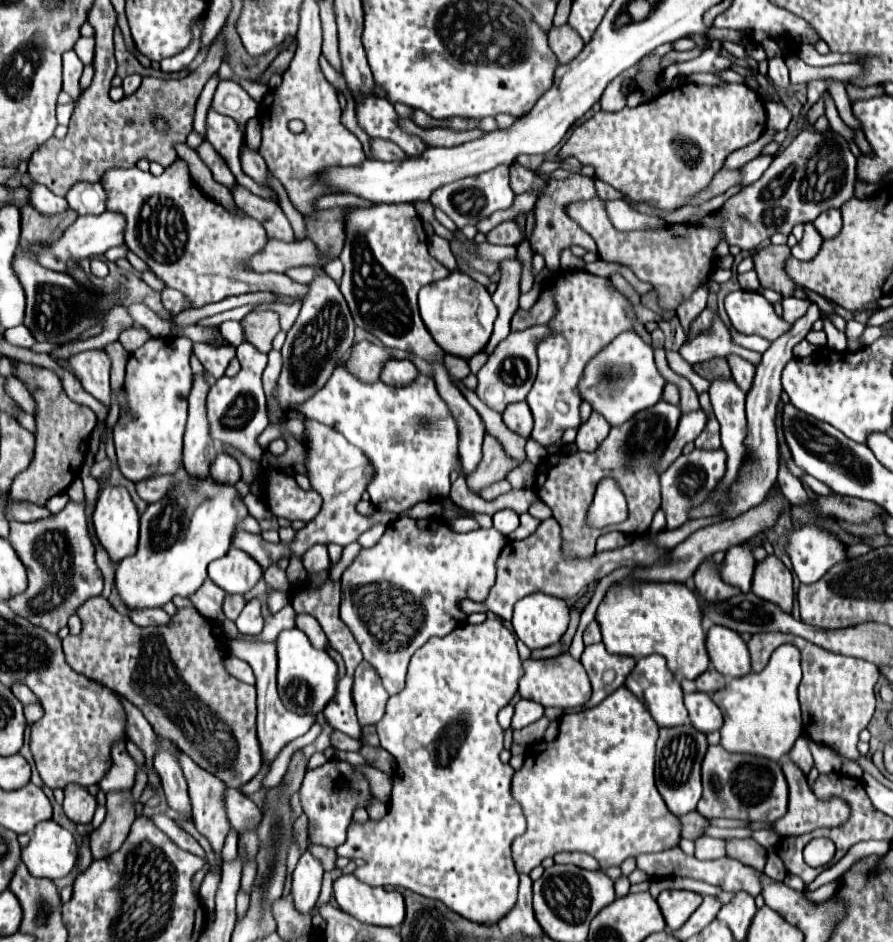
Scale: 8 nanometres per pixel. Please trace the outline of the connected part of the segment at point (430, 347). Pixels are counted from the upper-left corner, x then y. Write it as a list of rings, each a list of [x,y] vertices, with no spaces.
[[[378,204],[372,208],[350,208],[346,214],[346,246],[340,254],[344,276],[340,292],[344,294],[356,326],[380,338],[386,348],[400,348],[428,360],[434,368],[434,382],[440,396],[450,406],[460,428],[460,462],[464,476],[480,464],[484,422],[466,402],[462,392],[450,382],[444,368],[444,352],[434,342],[418,314],[418,290],[430,282],[442,280],[450,272],[428,254],[422,220],[412,204]]]

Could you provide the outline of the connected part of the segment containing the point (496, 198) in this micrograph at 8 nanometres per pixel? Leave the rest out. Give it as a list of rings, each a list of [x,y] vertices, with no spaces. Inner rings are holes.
[[[498,166],[486,174],[468,176],[458,182],[452,182],[448,186],[442,186],[430,196],[430,202],[432,202],[432,206],[446,212],[458,228],[464,228],[468,224],[476,224],[478,220],[488,218],[496,210],[506,210],[512,206],[514,192],[512,192],[510,180],[508,180],[508,166]]]

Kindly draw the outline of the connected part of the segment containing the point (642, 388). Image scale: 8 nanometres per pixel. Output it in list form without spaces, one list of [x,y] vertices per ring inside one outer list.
[[[628,330],[616,336],[592,362],[588,362],[584,378],[580,378],[580,398],[602,414],[610,426],[620,426],[640,410],[654,406],[662,396],[664,384],[666,380],[654,364],[652,348],[634,330]]]

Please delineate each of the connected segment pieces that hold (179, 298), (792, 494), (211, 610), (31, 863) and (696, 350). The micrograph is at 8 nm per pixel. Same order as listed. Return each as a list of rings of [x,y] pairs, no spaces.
[[[166,288],[162,292],[162,304],[164,308],[170,312],[170,314],[178,314],[186,308],[186,298],[184,294],[180,294],[178,290],[172,290],[172,288]]]
[[[780,454],[780,468],[778,468],[778,482],[780,482],[780,490],[782,494],[788,498],[788,502],[792,506],[800,506],[800,504],[808,504],[808,494],[804,490],[804,486],[800,484],[800,480],[788,470],[782,454]]]
[[[210,578],[204,582],[204,586],[200,586],[200,590],[196,590],[196,594],[192,594],[190,602],[196,606],[196,610],[200,614],[204,614],[206,618],[212,618],[222,630],[224,634],[228,634],[228,638],[238,638],[242,636],[238,630],[236,630],[236,624],[228,618],[224,618],[224,612],[222,612],[222,602],[224,602],[224,596],[226,592],[220,590]]]
[[[54,820],[40,822],[34,828],[32,840],[22,848],[22,862],[36,878],[64,878],[78,860],[74,834],[58,826]]]
[[[710,294],[708,298],[708,308],[714,312],[714,320],[710,324],[710,328],[702,334],[698,334],[690,344],[684,344],[680,348],[682,358],[688,364],[696,364],[696,362],[706,362],[712,358],[728,358],[732,354],[748,360],[748,362],[760,362],[760,352],[752,352],[752,350],[744,350],[736,344],[730,342],[728,338],[728,328],[724,326],[724,322],[720,320],[720,316],[716,314],[716,298],[714,294]]]

